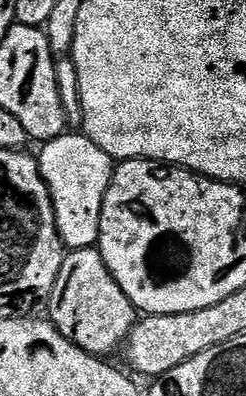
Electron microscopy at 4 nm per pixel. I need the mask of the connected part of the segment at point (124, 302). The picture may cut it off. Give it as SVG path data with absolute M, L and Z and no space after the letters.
M99 249L90 250L68 250L64 256L64 263L58 272L58 280L54 280L52 294L47 300L46 309L47 317L50 319L56 331L66 340L70 340L78 348L82 348L87 354L97 356L112 356L116 349L123 347L128 341L128 333L136 326L138 321L138 311L136 305L122 292L118 280L106 268L102 260Z

